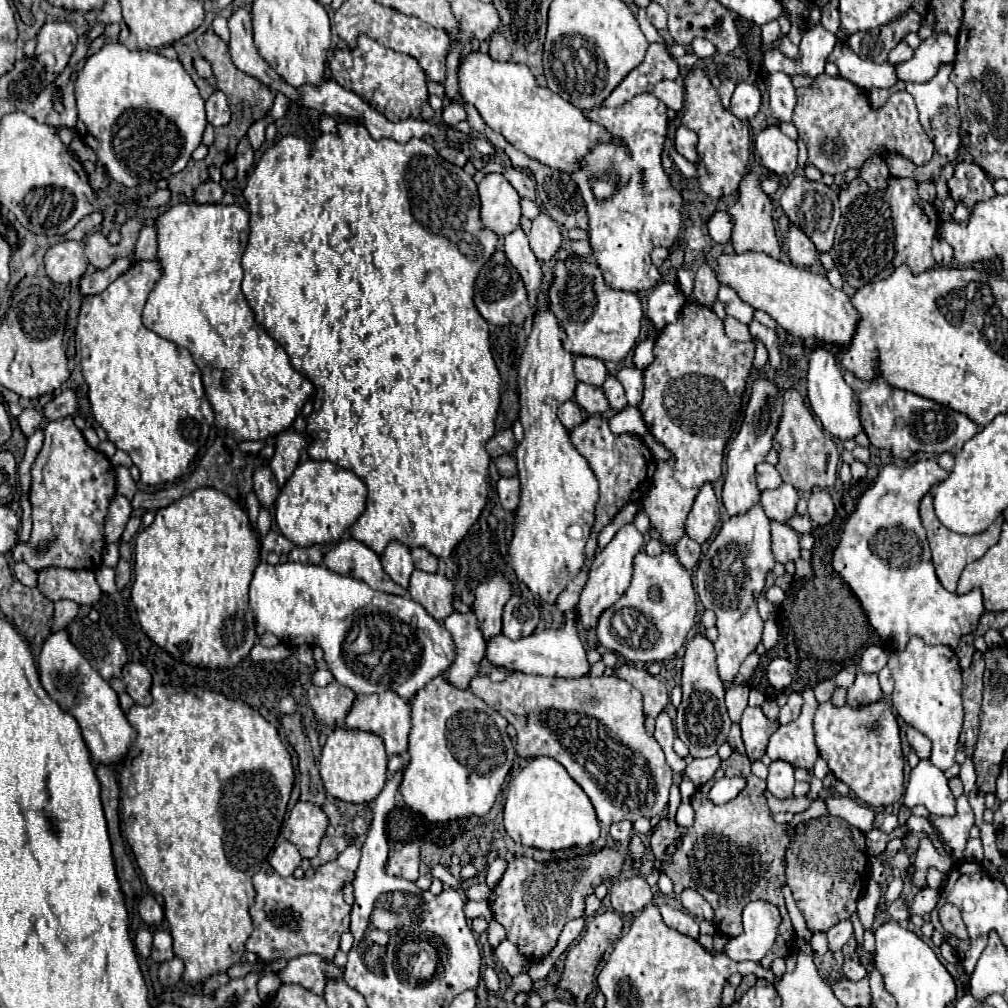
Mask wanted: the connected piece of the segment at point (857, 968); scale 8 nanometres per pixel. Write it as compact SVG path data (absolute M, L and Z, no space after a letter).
M845 960L845 964L843 964L843 974L845 974L849 980L857 982L857 980L863 980L863 978L867 976L867 970L865 970L865 966L863 966L861 962L857 962L857 960Z

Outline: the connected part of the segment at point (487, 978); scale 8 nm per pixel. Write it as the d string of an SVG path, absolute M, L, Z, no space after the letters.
M487 967L483 974L483 980L487 989L491 992L497 992L500 988L500 981L497 973L491 967Z

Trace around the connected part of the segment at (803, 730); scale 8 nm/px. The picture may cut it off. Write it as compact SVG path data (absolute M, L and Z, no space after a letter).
M811 688L803 692L803 698L805 698L805 704L799 718L795 718L785 726L779 726L771 734L767 744L767 756L771 760L787 760L795 768L813 770L815 756L819 756L815 738L813 738L813 716L819 702L815 700L815 694Z

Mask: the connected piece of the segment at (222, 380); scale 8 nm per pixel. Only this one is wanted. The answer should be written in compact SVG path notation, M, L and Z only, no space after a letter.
M175 204L157 218L155 230L159 240L157 258L161 260L163 276L147 298L143 324L155 334L175 342L177 346L189 348L193 360L201 370L205 396L215 412L217 428L229 430L237 442L265 440L291 428L293 420L297 418L307 398L313 394L315 386L291 368L289 356L255 322L255 314L251 312L241 292L241 252L247 244L249 234L247 210L235 204Z

